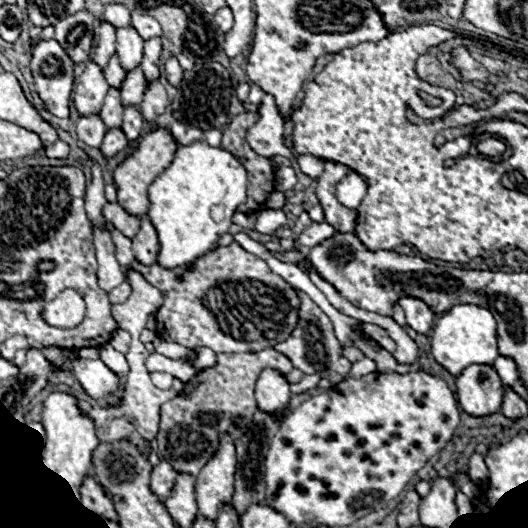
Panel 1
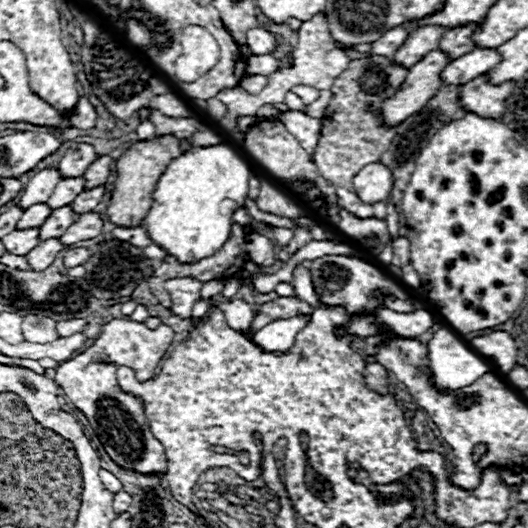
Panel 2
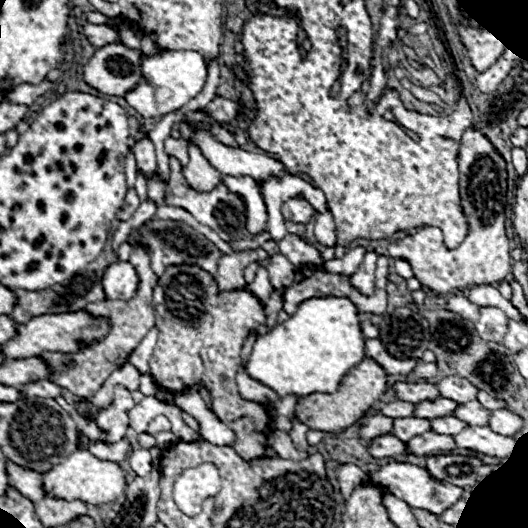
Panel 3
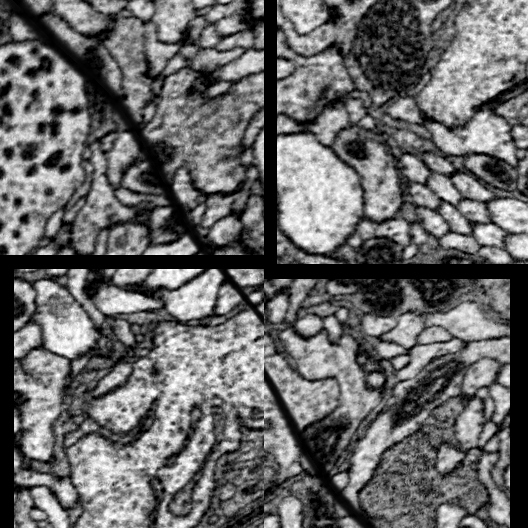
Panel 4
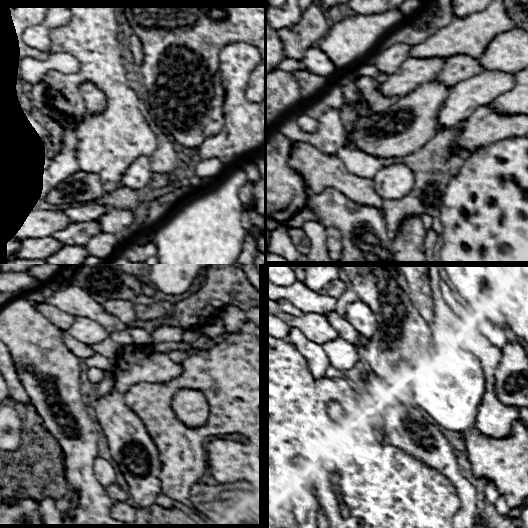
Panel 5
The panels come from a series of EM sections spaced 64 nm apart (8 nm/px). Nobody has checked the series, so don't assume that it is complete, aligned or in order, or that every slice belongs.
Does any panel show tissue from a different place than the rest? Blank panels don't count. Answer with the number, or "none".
none

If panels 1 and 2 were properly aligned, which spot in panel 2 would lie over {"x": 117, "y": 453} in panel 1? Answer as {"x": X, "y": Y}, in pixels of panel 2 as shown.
{"x": 349, "y": 15}

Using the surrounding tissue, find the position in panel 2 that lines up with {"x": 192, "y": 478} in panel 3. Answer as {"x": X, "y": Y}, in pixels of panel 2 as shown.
{"x": 201, "y": 56}

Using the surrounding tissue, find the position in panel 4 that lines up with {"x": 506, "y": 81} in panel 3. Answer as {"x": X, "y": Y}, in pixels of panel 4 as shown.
{"x": 302, "y": 521}

